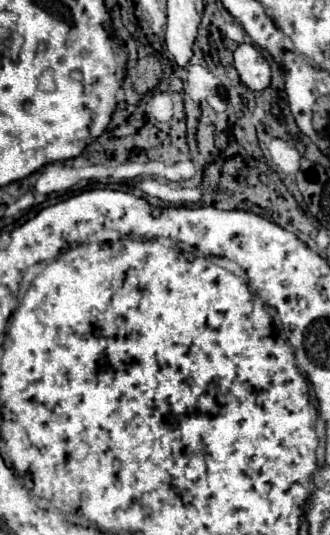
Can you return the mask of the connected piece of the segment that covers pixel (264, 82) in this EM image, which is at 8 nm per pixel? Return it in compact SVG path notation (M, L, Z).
M240 44L234 50L234 66L250 90L264 90L270 84L270 64L252 44Z

